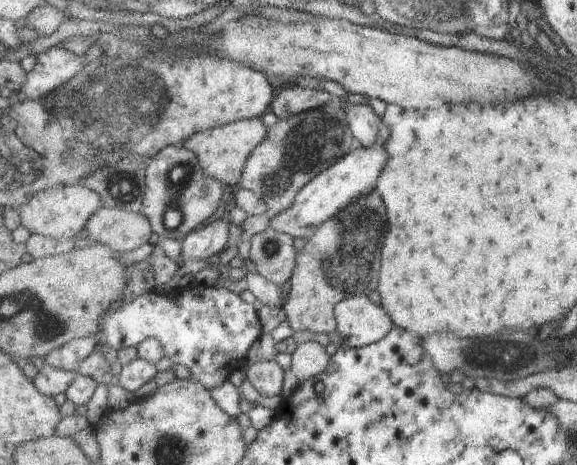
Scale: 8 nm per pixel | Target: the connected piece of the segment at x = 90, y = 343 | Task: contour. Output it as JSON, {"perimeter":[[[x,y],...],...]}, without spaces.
{"perimeter":[[[100,334],[74,340],[63,348],[54,350],[52,354],[45,358],[47,360],[46,364],[51,363],[57,368],[79,372],[82,360],[86,360],[86,358],[90,358],[94,354],[96,344],[99,341],[101,341]]]}

